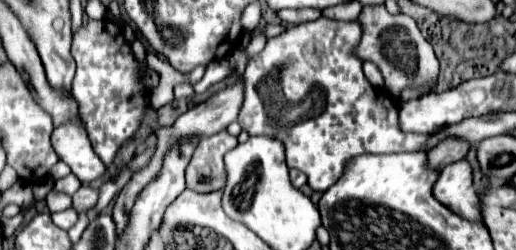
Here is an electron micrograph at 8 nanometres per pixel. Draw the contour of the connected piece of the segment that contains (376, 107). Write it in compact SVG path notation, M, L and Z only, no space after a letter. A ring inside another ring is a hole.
M320 17L292 25L282 35L272 37L264 51L248 61L242 75L244 103L238 123L250 135L280 139L286 147L288 167L304 171L314 191L330 189L344 175L348 161L358 155L422 151L430 139L422 133L404 133L398 123L398 101L384 89L380 95L364 79L362 59L356 55L360 37L358 21L334 23L334 19Z

